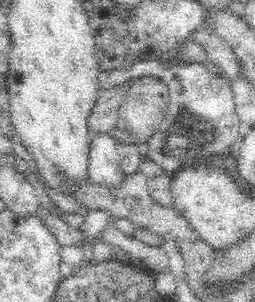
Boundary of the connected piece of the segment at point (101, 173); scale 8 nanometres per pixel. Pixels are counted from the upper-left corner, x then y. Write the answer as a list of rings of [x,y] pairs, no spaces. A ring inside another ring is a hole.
[[[109,133],[90,135],[86,159],[89,180],[107,186],[119,185],[124,181],[118,145]]]

